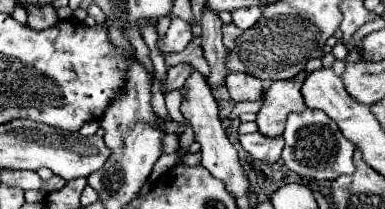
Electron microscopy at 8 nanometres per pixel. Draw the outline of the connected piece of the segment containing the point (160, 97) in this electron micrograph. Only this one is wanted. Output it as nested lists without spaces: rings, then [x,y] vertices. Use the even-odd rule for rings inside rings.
[[[157,79],[153,80],[151,104],[157,116],[165,122],[172,122],[165,105],[164,95],[160,90],[160,82]]]

